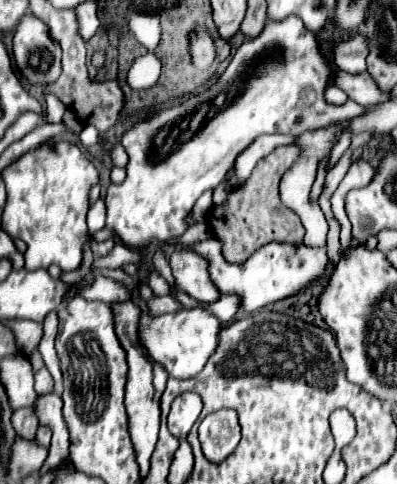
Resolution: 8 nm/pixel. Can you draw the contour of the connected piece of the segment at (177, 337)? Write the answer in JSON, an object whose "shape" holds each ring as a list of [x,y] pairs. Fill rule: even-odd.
{"shape":[[[95,269],[94,275],[103,275],[113,278],[114,280],[122,280],[132,294],[132,300],[142,308],[142,326],[140,326],[140,342],[148,348],[148,354],[160,362],[166,372],[172,378],[194,378],[194,374],[198,374],[202,370],[202,366],[206,364],[206,360],[216,352],[218,344],[220,344],[220,332],[222,332],[222,320],[216,318],[210,310],[204,308],[182,308],[180,312],[174,314],[164,314],[160,318],[150,318],[148,316],[148,308],[146,302],[138,298],[138,282],[136,278],[124,274],[121,269]]]}

